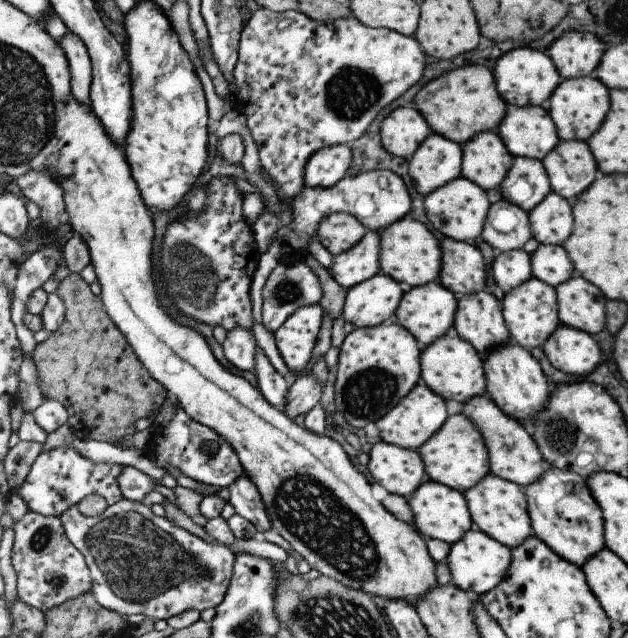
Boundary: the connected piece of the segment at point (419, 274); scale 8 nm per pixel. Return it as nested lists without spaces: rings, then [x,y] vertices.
[[[407,216],[387,227],[381,234],[381,273],[402,282],[407,289],[425,286],[427,283],[439,280],[444,252],[440,235],[434,229],[431,230],[421,221]]]

